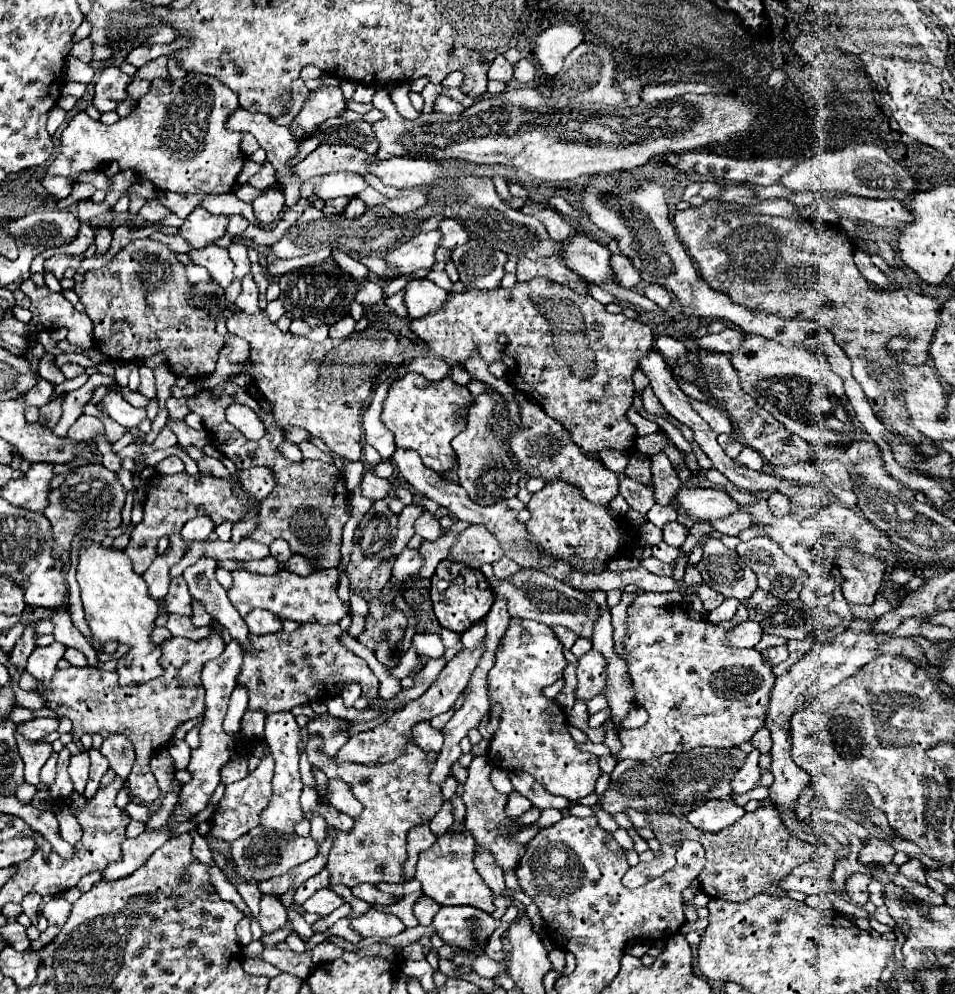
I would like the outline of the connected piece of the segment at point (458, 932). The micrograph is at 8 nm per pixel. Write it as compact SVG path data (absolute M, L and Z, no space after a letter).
M440 907L432 927L448 945L482 947L500 927L500 921L476 907Z

